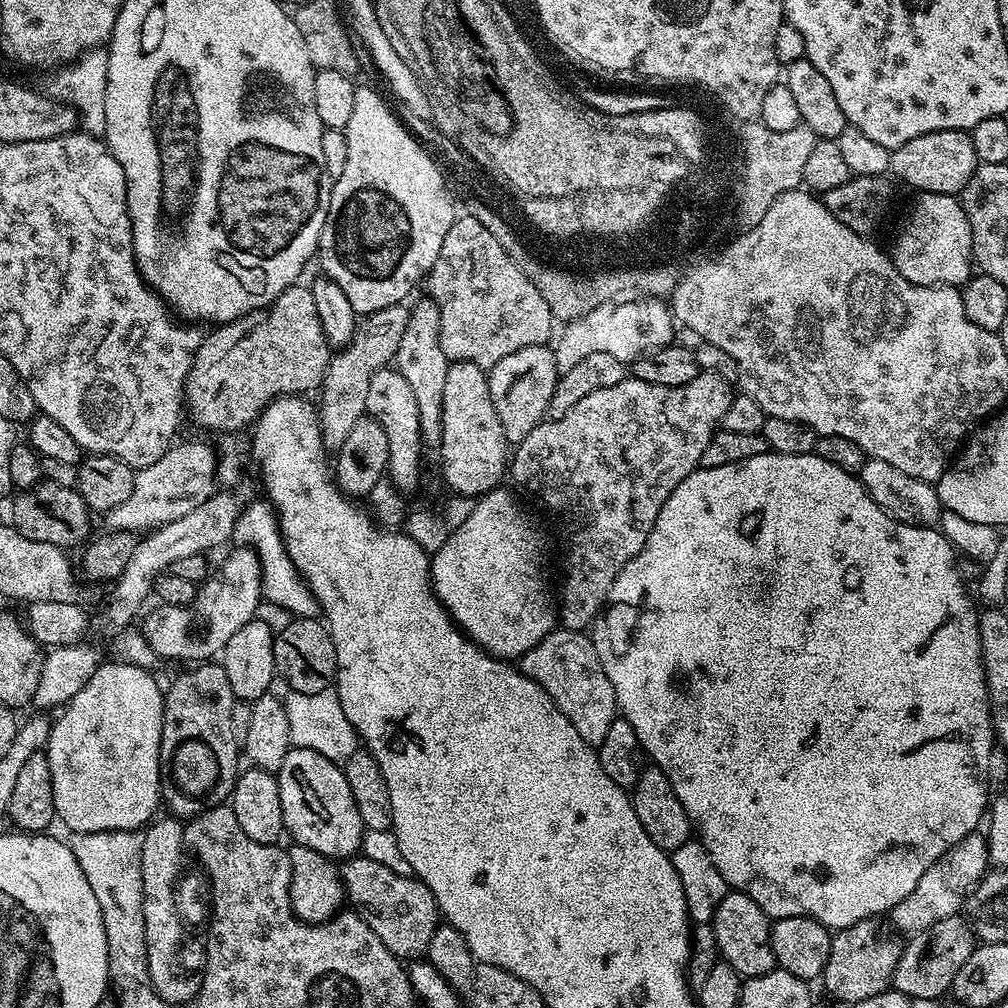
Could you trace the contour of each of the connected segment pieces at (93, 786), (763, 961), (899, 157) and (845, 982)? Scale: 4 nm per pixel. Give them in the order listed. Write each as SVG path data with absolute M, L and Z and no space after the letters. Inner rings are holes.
M123 662L101 663L94 670L90 682L78 690L67 704L63 705L60 717L55 718L51 725L46 751L50 762L50 778L54 782L54 806L56 807L56 820L69 828L69 833L78 832L135 832L143 829L157 815L156 807L161 807L160 798L160 743L162 742L162 718L164 717L164 692L162 684L152 680L153 673L146 668L139 668Z
M729 890L726 898L722 898L711 925L714 938L718 942L721 961L734 966L741 978L770 974L776 969L776 959L770 942L773 921L762 910L762 906L754 902L754 898L746 898L746 894Z
M938 130L922 134L891 149L891 154L891 175L897 181L900 179L902 183L917 188L920 194L933 192L956 196L966 186L966 182L970 182L978 163L972 137L964 130Z
M875 919L859 920L854 922L854 926L839 929L832 937L830 958L826 958L822 983L834 999L848 1006L862 1002L862 998L889 991L892 975L898 966L901 941L896 941L895 935L879 936L880 928L876 924L879 923Z

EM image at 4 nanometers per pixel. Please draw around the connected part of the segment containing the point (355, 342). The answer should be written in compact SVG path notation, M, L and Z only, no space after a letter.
M401 302L371 312L357 323L356 333L351 342L329 359L328 369L320 387L318 415L320 432L323 434L325 445L328 445L331 451L340 450L356 422L365 415L372 373L380 368L389 367L395 361L398 342L402 342L402 334L406 331L409 311L409 305Z

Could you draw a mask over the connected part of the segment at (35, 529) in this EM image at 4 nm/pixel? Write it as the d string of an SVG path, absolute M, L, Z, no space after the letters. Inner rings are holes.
M44 478L35 488L21 491L17 496L20 497L12 504L10 523L26 538L34 542L50 542L50 546L65 550L72 550L75 544L83 545L89 539L88 527L93 517L75 488L58 486L58 482Z

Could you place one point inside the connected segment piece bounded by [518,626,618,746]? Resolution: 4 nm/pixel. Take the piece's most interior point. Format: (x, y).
(566, 665)

